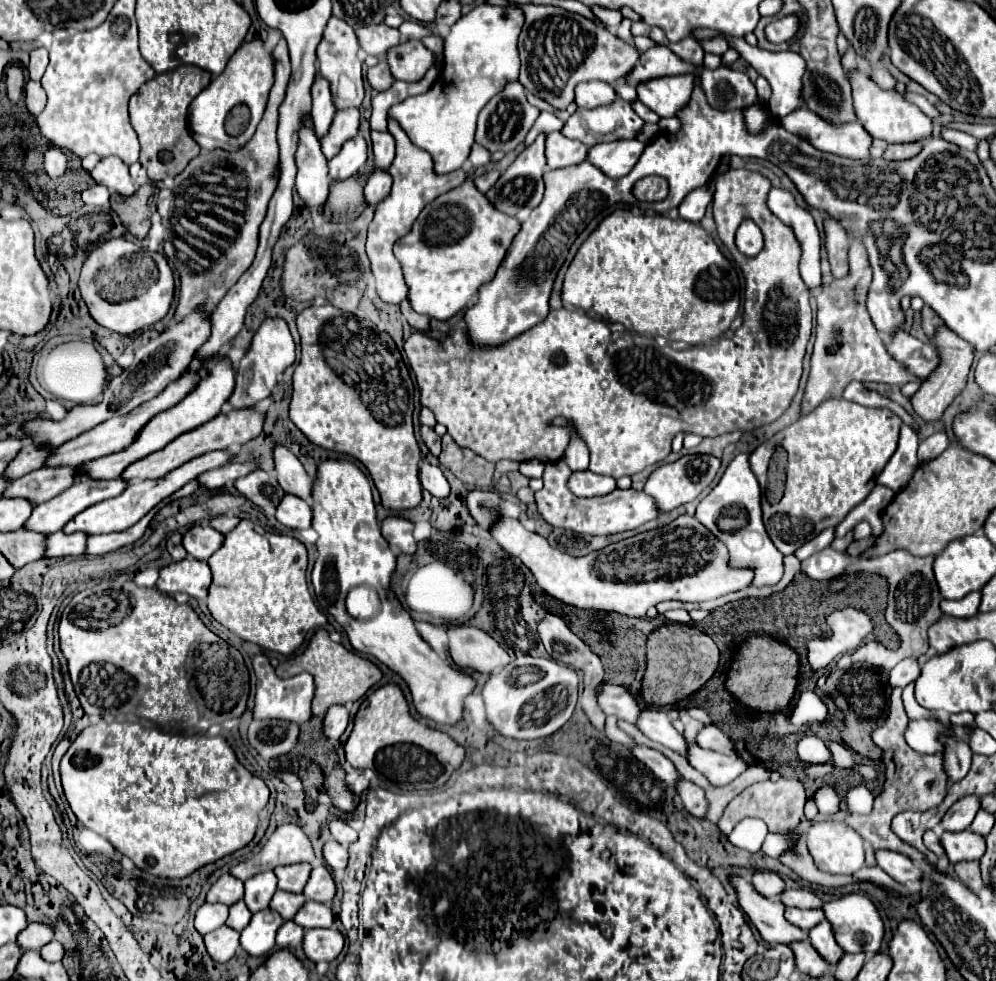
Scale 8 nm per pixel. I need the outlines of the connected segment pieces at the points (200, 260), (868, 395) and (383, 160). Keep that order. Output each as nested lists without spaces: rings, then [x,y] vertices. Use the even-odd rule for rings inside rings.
[[[280,39],[278,45],[274,47],[272,59],[274,59],[274,85],[272,85],[272,89],[270,89],[268,107],[266,107],[266,113],[264,113],[262,121],[258,123],[258,129],[256,129],[254,137],[248,141],[248,145],[244,145],[242,149],[238,149],[238,151],[234,151],[234,153],[228,153],[228,151],[210,151],[210,153],[202,153],[202,155],[194,157],[194,161],[188,163],[188,167],[186,167],[180,175],[174,177],[174,179],[176,179],[176,187],[174,187],[172,195],[170,195],[168,199],[160,201],[160,205],[158,205],[158,213],[160,213],[162,225],[164,225],[164,229],[166,229],[166,235],[164,235],[164,255],[168,257],[168,261],[174,265],[174,269],[176,269],[178,275],[180,275],[180,301],[178,301],[176,317],[174,317],[176,323],[180,323],[188,313],[192,313],[192,311],[196,311],[196,309],[202,309],[206,315],[210,315],[212,309],[220,303],[220,299],[228,293],[228,289],[240,279],[240,275],[242,275],[242,273],[252,265],[252,261],[254,261],[254,253],[256,253],[256,247],[258,247],[258,227],[260,227],[260,223],[264,221],[264,209],[268,207],[268,201],[270,201],[270,197],[272,197],[272,193],[274,193],[274,189],[276,189],[276,179],[274,179],[274,175],[276,175],[276,165],[278,165],[278,163],[276,163],[276,161],[278,161],[278,145],[276,145],[278,107],[280,107],[280,103],[284,101],[284,93],[286,93],[286,87],[288,87],[288,81],[290,81],[290,59],[288,59],[288,47],[286,47],[286,41],[284,41],[284,39]]]
[[[852,381],[852,383],[850,383],[846,389],[844,389],[842,397],[844,397],[844,399],[848,399],[848,401],[854,401],[854,403],[866,405],[866,407],[870,407],[870,405],[872,405],[872,407],[888,407],[888,409],[892,409],[896,415],[900,415],[904,423],[912,425],[916,431],[920,429],[920,421],[918,421],[916,417],[910,417],[910,413],[906,413],[906,411],[900,407],[900,405],[896,405],[896,403],[888,401],[886,397],[878,395],[876,391],[870,391],[870,389],[866,389],[862,383],[856,383],[856,381]]]
[[[372,131],[372,149],[374,149],[374,163],[380,169],[388,169],[394,159],[394,137],[384,131]]]

